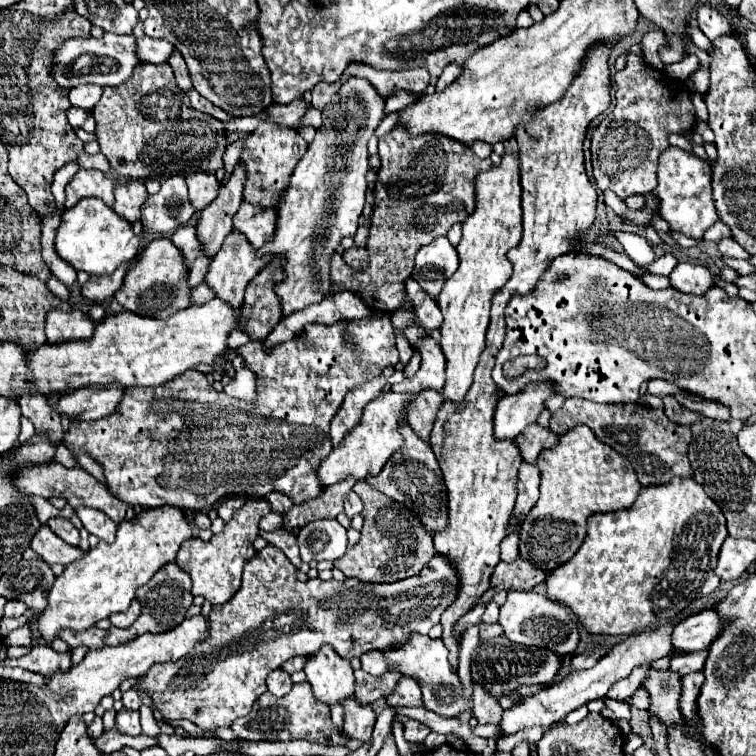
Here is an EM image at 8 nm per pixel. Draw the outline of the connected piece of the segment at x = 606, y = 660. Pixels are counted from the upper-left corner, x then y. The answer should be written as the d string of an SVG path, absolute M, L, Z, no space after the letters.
M666 624L666 626L660 626L656 630L644 630L644 632L632 634L630 638L622 640L620 644L616 644L594 668L572 672L572 676L568 676L560 684L544 688L544 690L540 690L534 696L526 696L524 704L514 706L514 708L510 708L510 710L504 712L500 728L504 730L506 736L510 736L510 734L520 732L520 730L530 728L530 726L550 726L550 724L562 720L568 712L572 712L572 710L588 704L590 700L604 698L606 692L608 692L608 688L614 682L618 682L620 678L630 676L630 672L634 668L638 668L638 666L642 666L646 662L654 662L654 660L664 658L664 656L670 654L670 650L674 648L672 646L672 630L674 630L674 626L676 624Z

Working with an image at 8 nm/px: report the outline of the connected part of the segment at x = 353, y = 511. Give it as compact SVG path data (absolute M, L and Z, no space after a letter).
M352 490L350 494L348 494L348 498L344 500L344 514L348 516L348 518L354 518L356 514L360 514L362 512L362 500L360 500L360 496Z

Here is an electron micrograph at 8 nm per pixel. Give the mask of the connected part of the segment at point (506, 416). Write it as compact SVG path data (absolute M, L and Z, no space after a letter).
M540 382L528 384L516 396L504 396L494 412L494 438L516 438L524 428L536 422L538 414L544 410L544 400L552 394L554 388L548 382Z

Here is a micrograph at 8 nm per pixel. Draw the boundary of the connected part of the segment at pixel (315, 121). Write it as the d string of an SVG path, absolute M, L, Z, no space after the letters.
M308 108L308 112L302 116L302 120L298 122L296 128L302 128L302 126L312 126L312 128L320 128L322 126L322 116L318 110L314 108Z

